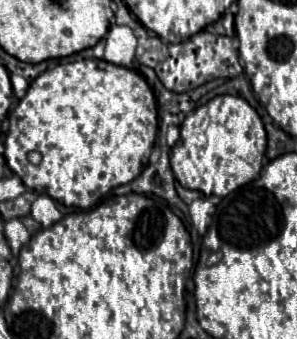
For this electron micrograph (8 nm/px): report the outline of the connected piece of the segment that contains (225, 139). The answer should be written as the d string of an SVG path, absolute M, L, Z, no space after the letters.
M218 95L184 119L180 139L172 147L170 165L182 187L226 197L260 175L264 153L266 131L258 113L238 95Z

